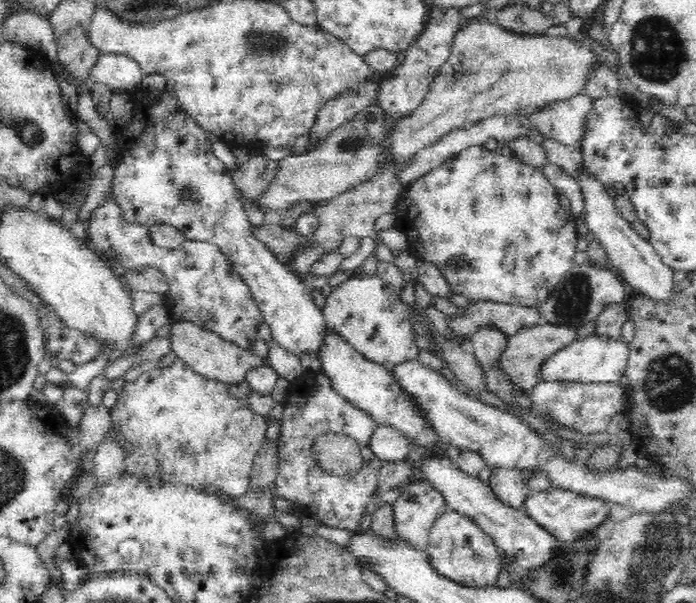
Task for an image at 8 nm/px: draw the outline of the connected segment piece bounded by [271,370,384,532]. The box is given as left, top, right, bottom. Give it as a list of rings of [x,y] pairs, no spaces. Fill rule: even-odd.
[[[321,370],[314,374],[302,374],[300,380],[296,380],[296,388],[298,393],[292,393],[286,398],[288,408],[280,420],[279,469],[271,491],[276,497],[295,503],[306,516],[310,516],[310,521],[350,532],[360,530],[360,521],[378,488],[378,476],[384,462],[369,445],[378,424],[366,411],[356,408],[356,405],[336,391],[330,378]],[[327,432],[344,434],[358,442],[364,464],[354,478],[327,474],[314,461],[310,451],[312,444],[317,436]]]

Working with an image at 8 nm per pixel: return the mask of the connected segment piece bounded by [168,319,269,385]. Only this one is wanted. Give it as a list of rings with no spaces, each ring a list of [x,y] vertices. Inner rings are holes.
[[[174,319],[170,326],[170,346],[178,359],[182,359],[194,372],[203,377],[219,380],[224,384],[236,384],[245,380],[247,372],[262,365],[269,365],[267,358],[256,356],[250,350],[237,347],[216,333],[202,328],[193,322]]]

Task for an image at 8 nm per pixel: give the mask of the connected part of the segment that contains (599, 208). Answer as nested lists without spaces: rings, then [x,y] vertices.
[[[582,175],[578,181],[585,198],[584,222],[606,249],[609,266],[633,288],[634,293],[643,292],[646,296],[654,296],[656,300],[664,300],[674,293],[674,270],[664,264],[652,244],[619,215],[615,199],[608,196],[604,184],[590,175]]]

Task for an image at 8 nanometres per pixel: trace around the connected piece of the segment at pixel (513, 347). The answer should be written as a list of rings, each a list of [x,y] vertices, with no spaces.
[[[542,321],[540,324],[525,328],[513,335],[508,335],[507,348],[496,362],[497,370],[500,370],[501,376],[508,379],[516,390],[522,391],[522,395],[529,397],[534,387],[539,383],[538,370],[544,361],[558,352],[561,348],[566,348],[568,344],[576,340],[576,328],[555,325]]]

